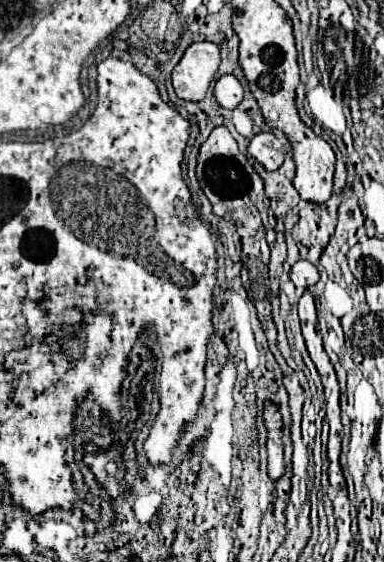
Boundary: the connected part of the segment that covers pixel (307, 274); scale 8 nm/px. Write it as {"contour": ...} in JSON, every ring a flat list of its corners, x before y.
{"contour":[[296,261,290,269,290,279,298,289,310,289,312,285,318,283,320,275,318,275,318,269,312,263]]}

